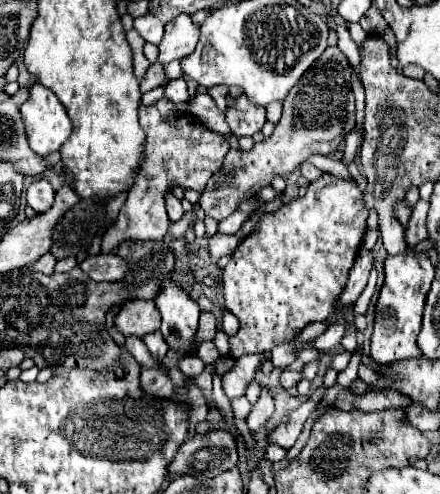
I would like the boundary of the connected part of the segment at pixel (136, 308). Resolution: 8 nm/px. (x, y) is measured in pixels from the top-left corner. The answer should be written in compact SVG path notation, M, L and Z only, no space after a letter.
M143 299L127 301L121 307L119 315L115 317L115 327L123 335L135 335L135 337L159 331L159 323L161 323L161 313L155 301L143 301Z

